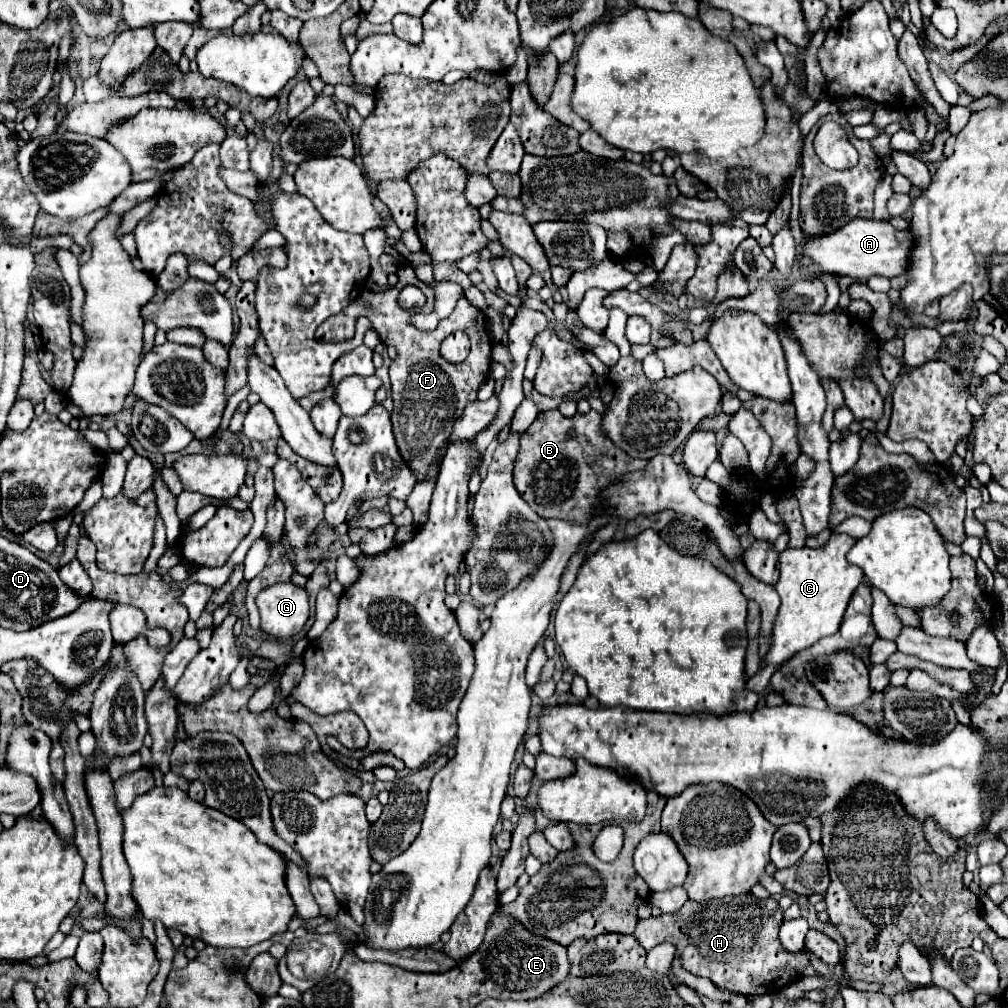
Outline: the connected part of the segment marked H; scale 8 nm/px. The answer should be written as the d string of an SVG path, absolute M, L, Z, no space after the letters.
M742 893L708 903L688 901L676 913L640 919L634 937L646 951L664 941L672 943L688 973L706 977L722 989L754 997L780 991L786 983L796 981L808 965L806 953L792 955L782 949L778 941L780 925L782 909L772 897L758 899L752 893Z

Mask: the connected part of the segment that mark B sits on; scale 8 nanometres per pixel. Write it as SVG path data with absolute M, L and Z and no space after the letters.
M558 409L544 411L536 417L536 421L530 425L530 429L522 435L520 441L520 453L514 467L514 485L522 499L544 519L564 519L564 521L578 521L586 523L592 515L594 505L598 503L598 493L612 485L618 477L630 471L644 469L648 461L626 457L600 429L602 415L598 411L588 411L586 415L576 413L572 417L564 417Z

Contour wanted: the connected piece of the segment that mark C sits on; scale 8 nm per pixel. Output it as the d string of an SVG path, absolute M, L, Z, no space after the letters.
M832 533L818 549L800 547L780 553L780 579L774 589L778 591L782 605L774 623L774 645L766 655L766 663L782 665L794 653L814 645L820 637L838 631L846 605L864 577L860 567L846 561L846 553L854 543L856 539L846 533Z

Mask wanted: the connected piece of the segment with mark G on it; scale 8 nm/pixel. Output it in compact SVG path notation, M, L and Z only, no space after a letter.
M276 583L262 589L256 605L262 615L262 631L276 639L298 635L310 615L308 593L294 583Z

